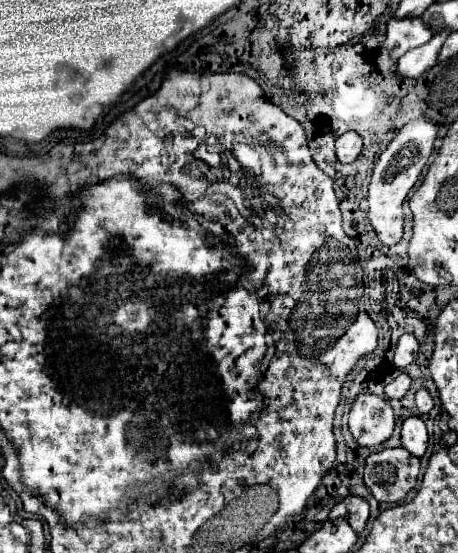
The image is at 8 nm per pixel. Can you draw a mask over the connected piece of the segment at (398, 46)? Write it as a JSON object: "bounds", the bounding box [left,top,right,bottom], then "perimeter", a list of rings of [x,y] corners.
{"bounds":[383,17,433,61],"perimeter":[[[419,17],[417,19],[391,19],[387,23],[387,35],[383,41],[383,49],[389,51],[393,61],[397,61],[409,49],[425,45],[431,37],[433,33],[429,31],[429,27],[423,25]]]}

